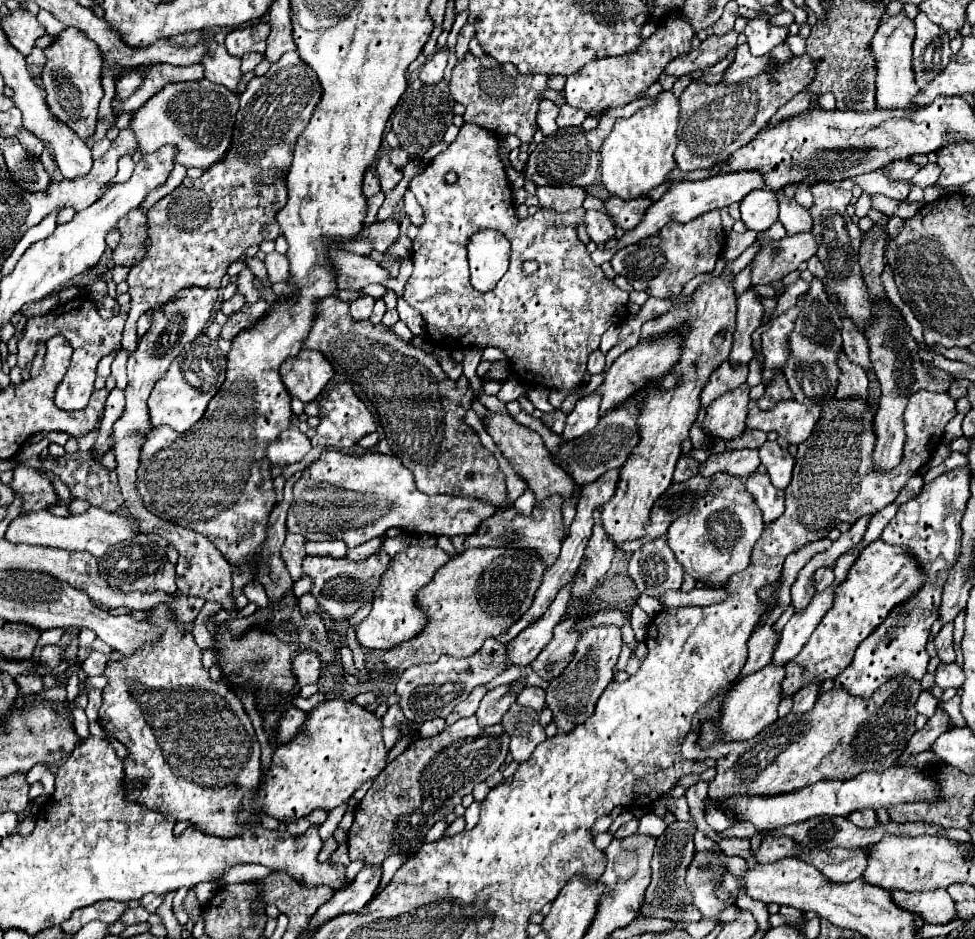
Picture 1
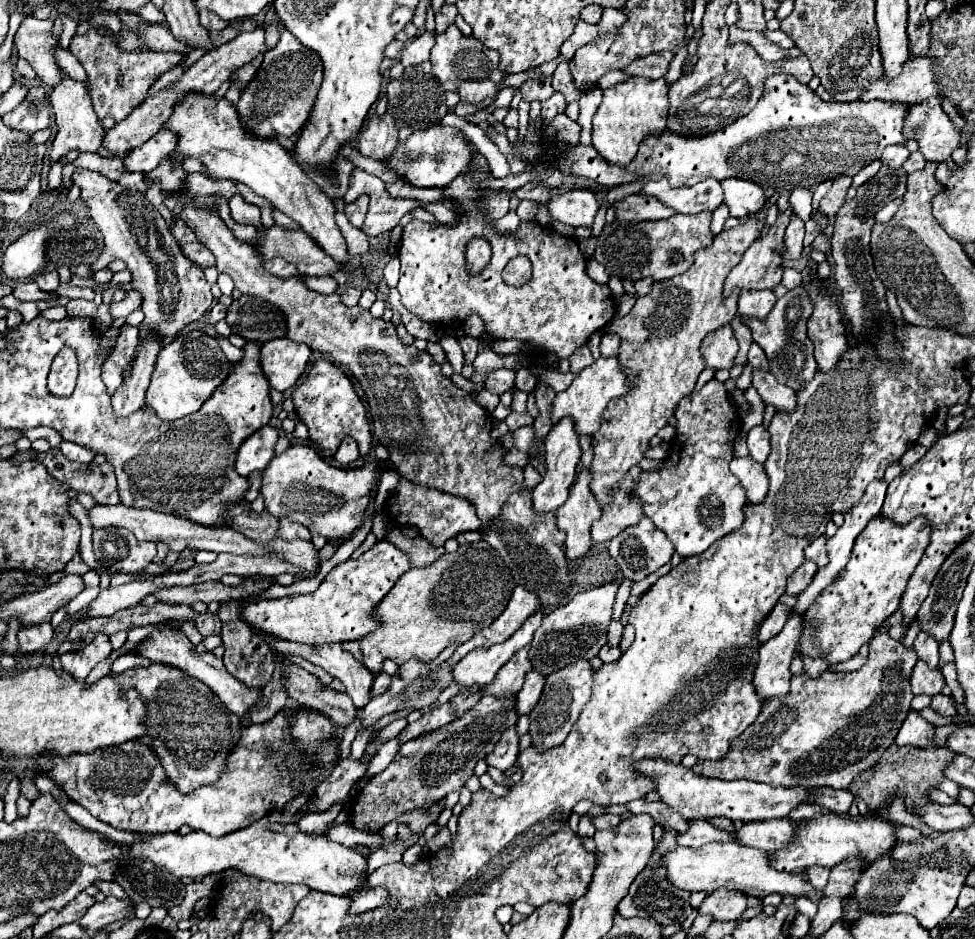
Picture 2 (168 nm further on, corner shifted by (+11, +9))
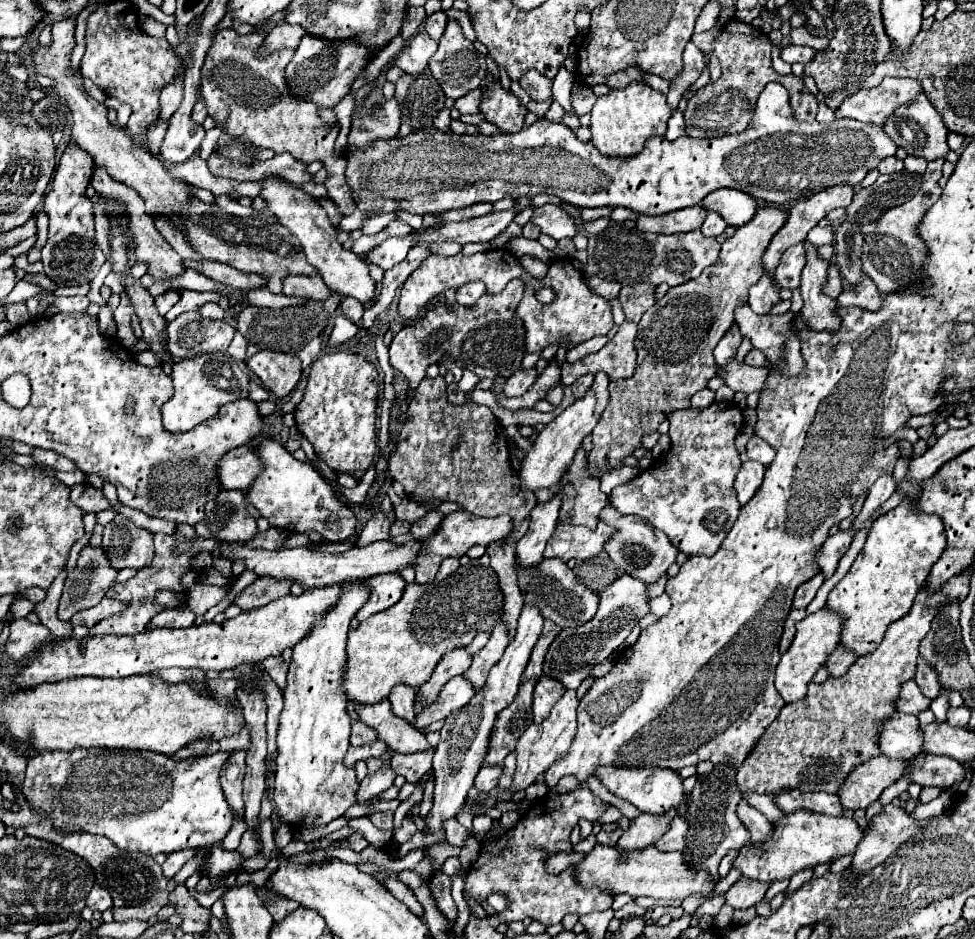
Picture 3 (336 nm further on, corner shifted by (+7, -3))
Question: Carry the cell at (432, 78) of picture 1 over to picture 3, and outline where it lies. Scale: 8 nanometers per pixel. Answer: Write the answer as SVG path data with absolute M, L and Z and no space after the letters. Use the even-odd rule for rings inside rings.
M425 31L411 37L407 47L395 59L395 65L405 73L421 73L427 69L431 55L437 51L437 41L433 41Z

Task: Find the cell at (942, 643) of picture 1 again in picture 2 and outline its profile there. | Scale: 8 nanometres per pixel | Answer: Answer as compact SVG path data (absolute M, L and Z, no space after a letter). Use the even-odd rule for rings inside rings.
M919 633L917 639L913 641L913 649L917 651L919 659L925 661L931 669L937 669L937 663L939 663L939 653L937 653L937 647L939 643L929 635L929 633Z

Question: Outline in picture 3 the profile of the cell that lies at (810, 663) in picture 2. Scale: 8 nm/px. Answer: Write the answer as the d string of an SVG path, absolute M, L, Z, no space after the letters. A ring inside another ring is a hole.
M837 647L837 649L829 655L829 659L827 659L827 663L825 663L823 667L827 669L829 677L839 679L839 677L843 677L843 675L847 673L847 669L855 663L855 659L857 659L857 657L855 657L851 651L847 651L847 649L843 649L843 647Z

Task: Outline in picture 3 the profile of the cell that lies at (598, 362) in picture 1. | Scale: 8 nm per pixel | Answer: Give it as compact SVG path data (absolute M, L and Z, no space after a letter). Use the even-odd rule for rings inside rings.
M587 373L587 375L583 375L583 377L579 377L573 385L571 385L571 389L573 389L573 395L575 397L583 397L583 393L591 387L591 383L593 383L593 375L591 373Z

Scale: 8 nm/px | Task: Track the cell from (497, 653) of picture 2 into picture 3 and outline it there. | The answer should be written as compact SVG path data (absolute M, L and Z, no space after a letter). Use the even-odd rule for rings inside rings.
M463 675L459 677L453 677L445 687L443 691L439 693L437 701L427 707L427 709L421 709L417 713L417 729L423 731L427 729L427 725L431 725L433 721L439 721L439 719L445 719L451 711L457 711L461 707L465 707L481 689L473 687L473 683L469 679L465 679Z

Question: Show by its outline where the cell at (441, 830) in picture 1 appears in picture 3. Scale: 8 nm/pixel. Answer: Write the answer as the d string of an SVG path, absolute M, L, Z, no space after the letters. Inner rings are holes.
M411 811L406 814L405 818L402 821L401 827L396 830L393 835L393 839L395 839L399 844L403 844L409 841L413 835L418 832L416 825L408 817L409 813L411 813Z

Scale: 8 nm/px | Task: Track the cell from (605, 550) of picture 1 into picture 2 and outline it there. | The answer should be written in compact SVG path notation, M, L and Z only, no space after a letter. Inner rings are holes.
M581 467L577 473L577 481L571 487L569 499L561 509L555 511L559 529L567 535L567 559L577 559L585 555L591 547L591 523L601 517L599 503L595 501L595 495L589 489L591 473Z

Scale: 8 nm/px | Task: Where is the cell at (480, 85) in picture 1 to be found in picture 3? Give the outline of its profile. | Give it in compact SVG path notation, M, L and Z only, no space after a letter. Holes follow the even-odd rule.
M449 19L447 29L443 33L443 37L439 39L439 49L435 51L435 55L431 57L431 65L429 65L433 77L439 81L439 85L443 87L445 95L451 99L459 99L465 93L473 91L475 87L483 85L485 75L487 75L487 63L485 63L485 55L481 55L471 41L465 39L461 27L457 21Z

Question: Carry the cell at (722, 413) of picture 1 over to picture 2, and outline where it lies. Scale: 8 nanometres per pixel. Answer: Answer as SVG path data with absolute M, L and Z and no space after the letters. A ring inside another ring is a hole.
M711 379L701 391L683 397L677 403L675 419L677 435L671 443L669 457L665 457L655 471L641 471L635 485L635 495L645 503L645 515L673 541L675 551L681 557L691 557L703 553L719 537L725 537L743 525L743 505L747 503L747 497L739 485L739 479L729 471L729 463L733 459L733 441L739 433L739 421L725 385L717 379Z

